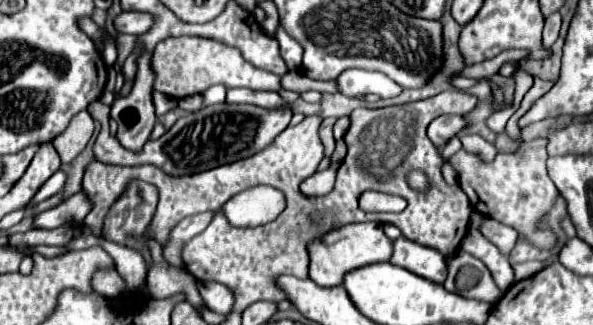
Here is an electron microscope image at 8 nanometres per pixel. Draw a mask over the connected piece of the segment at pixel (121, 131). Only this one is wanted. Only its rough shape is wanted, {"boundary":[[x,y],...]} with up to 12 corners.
{"boundary":[[151,53],[139,57],[135,85],[115,94],[117,139],[141,151],[157,121]]}

